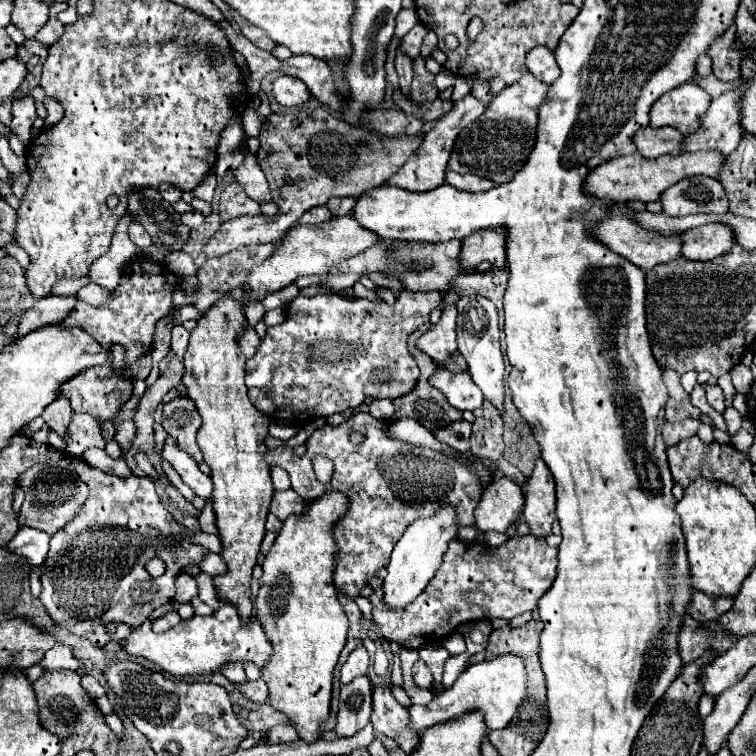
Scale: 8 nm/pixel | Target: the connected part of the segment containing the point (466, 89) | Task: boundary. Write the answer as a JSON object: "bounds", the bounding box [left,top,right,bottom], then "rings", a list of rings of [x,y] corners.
{"bounds":[453,78,472,100],"rings":[[[456,78],[456,83],[453,88],[453,98],[454,100],[461,99],[468,95],[471,91],[472,83],[470,81],[470,78]]]}

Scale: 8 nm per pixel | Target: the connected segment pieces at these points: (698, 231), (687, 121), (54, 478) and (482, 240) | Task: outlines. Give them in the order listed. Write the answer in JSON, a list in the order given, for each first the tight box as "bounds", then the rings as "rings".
[{"bounds":[682,226,734,262],"rings":[[[700,226],[682,234],[682,258],[694,262],[708,262],[720,254],[726,254],[734,246],[732,230],[726,226]]]},{"bounds":[650,82,712,134],"rings":[[[686,82],[654,102],[650,110],[650,126],[672,126],[682,134],[698,130],[698,120],[702,114],[706,114],[710,100],[712,98],[698,84]]]},{"bounds":[18,464,88,536],"rings":[[[36,464],[36,466],[28,468],[20,476],[20,488],[26,494],[20,516],[18,516],[20,526],[38,528],[50,536],[56,534],[56,530],[64,528],[74,518],[76,510],[88,498],[88,488],[70,470],[60,470],[60,468],[46,466],[46,464]]]},{"bounds":[460,230,506,268],"rings":[[[478,230],[470,236],[464,238],[464,246],[462,246],[462,256],[460,262],[464,268],[474,268],[478,266],[482,260],[490,260],[492,266],[498,268],[506,268],[506,230]]]}]

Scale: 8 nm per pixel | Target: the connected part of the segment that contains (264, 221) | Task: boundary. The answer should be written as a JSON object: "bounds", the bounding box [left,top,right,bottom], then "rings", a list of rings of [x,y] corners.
{"bounds":[204,108,420,258],"rings":[[[290,108],[272,114],[262,124],[260,142],[258,162],[266,174],[272,202],[278,204],[278,214],[240,216],[224,222],[222,230],[204,246],[204,252],[210,258],[252,244],[280,242],[288,232],[288,226],[294,226],[306,210],[326,204],[332,196],[356,198],[370,188],[382,186],[420,146],[420,138],[388,138],[364,128],[348,126],[324,108]]]}

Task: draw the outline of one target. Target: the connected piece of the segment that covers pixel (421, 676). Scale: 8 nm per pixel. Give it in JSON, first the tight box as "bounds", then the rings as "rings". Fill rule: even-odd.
{"bounds":[414,660,432,688],"rings":[[[418,660],[414,664],[414,682],[420,686],[420,688],[430,688],[432,684],[432,674],[430,674],[430,668],[426,666],[426,662]]]}

